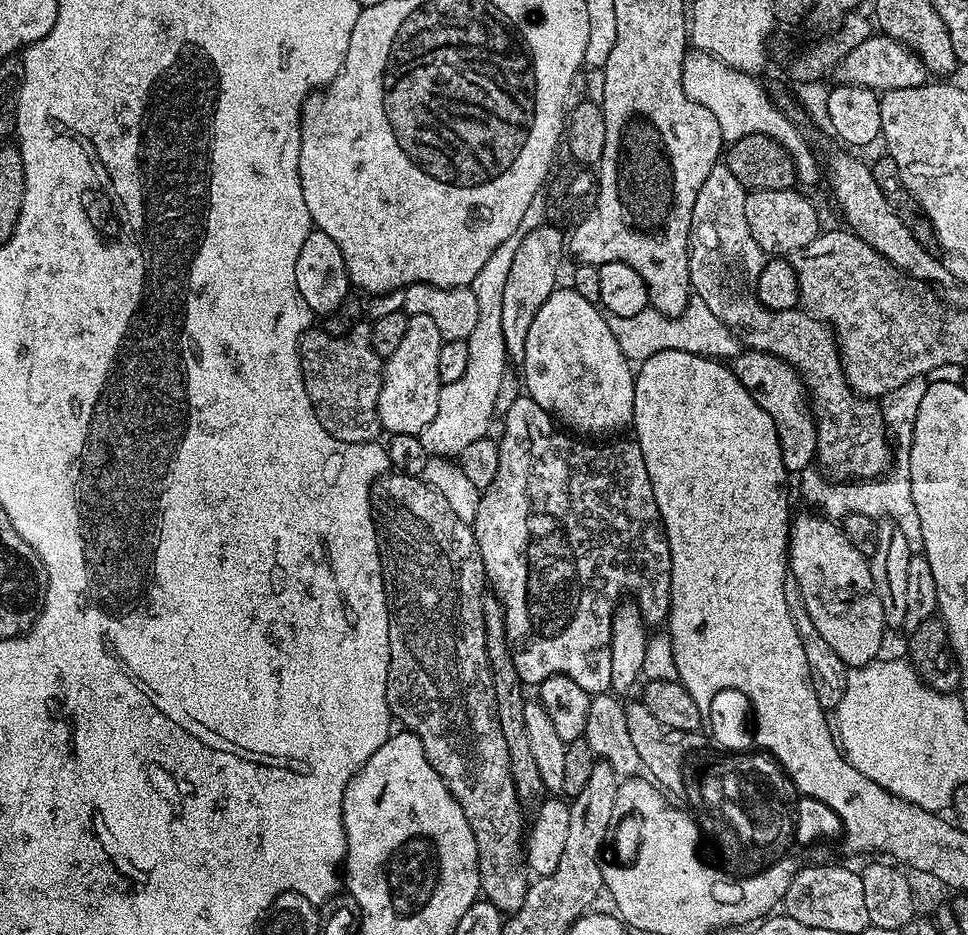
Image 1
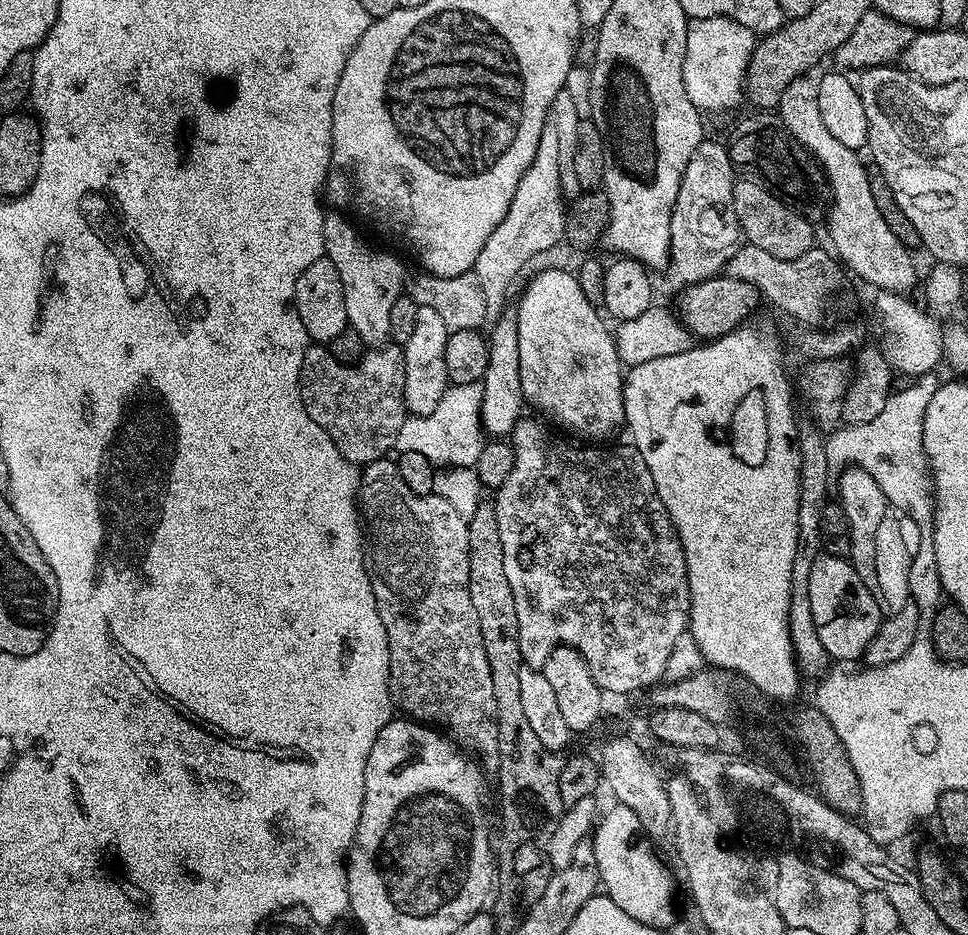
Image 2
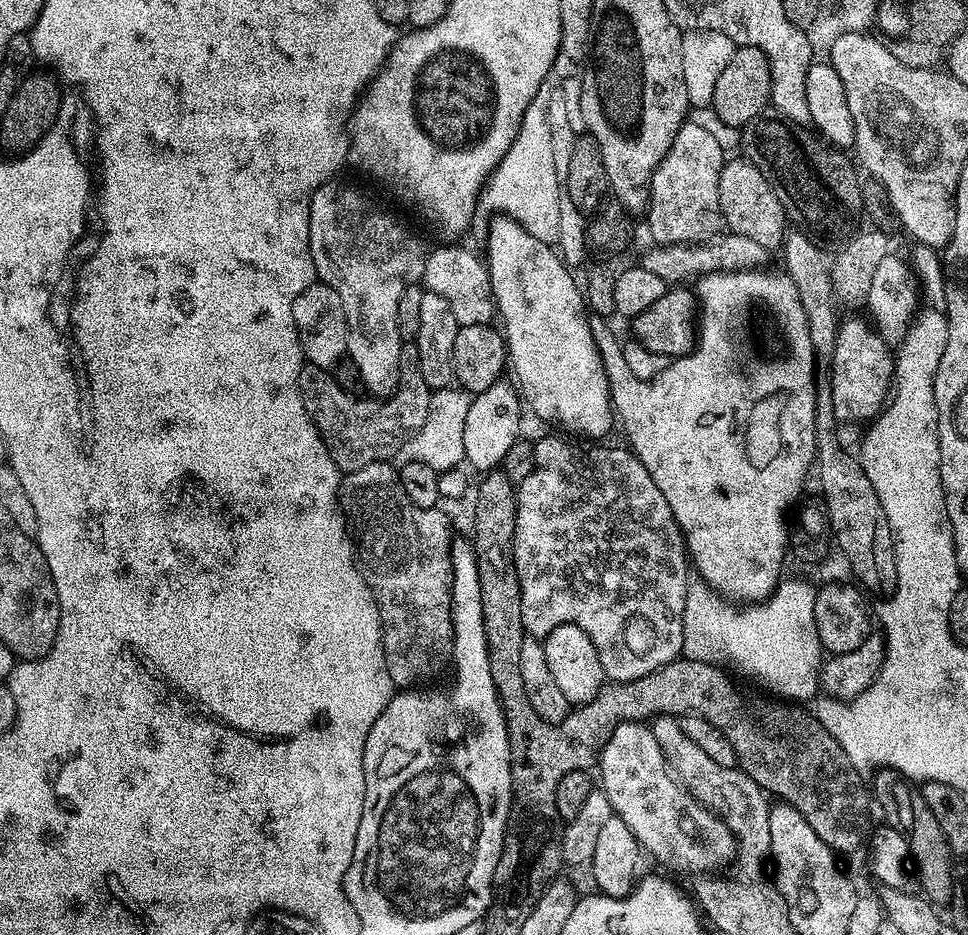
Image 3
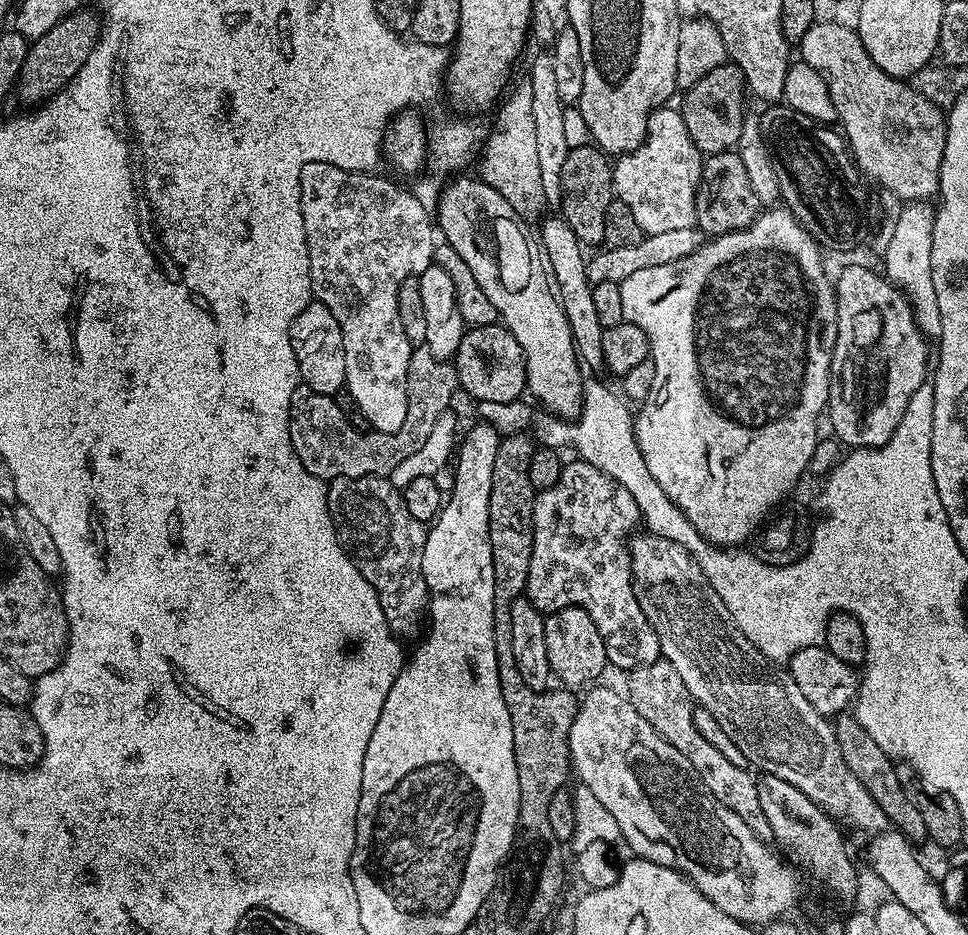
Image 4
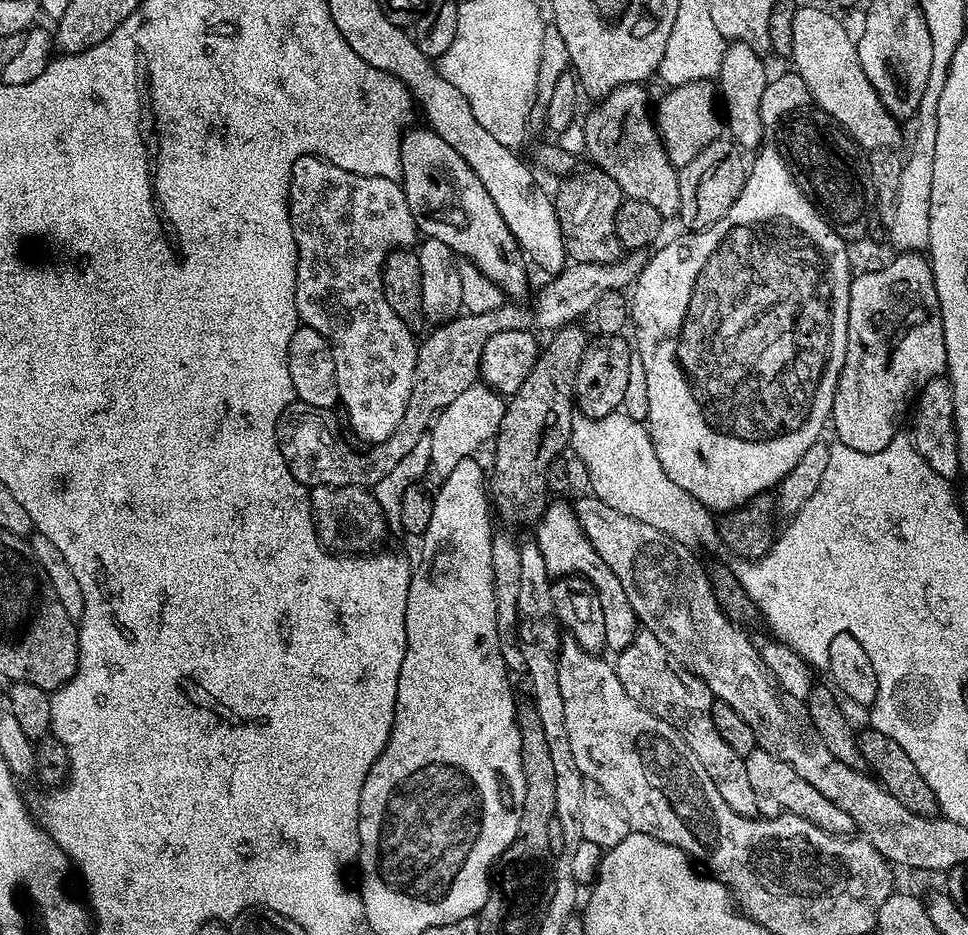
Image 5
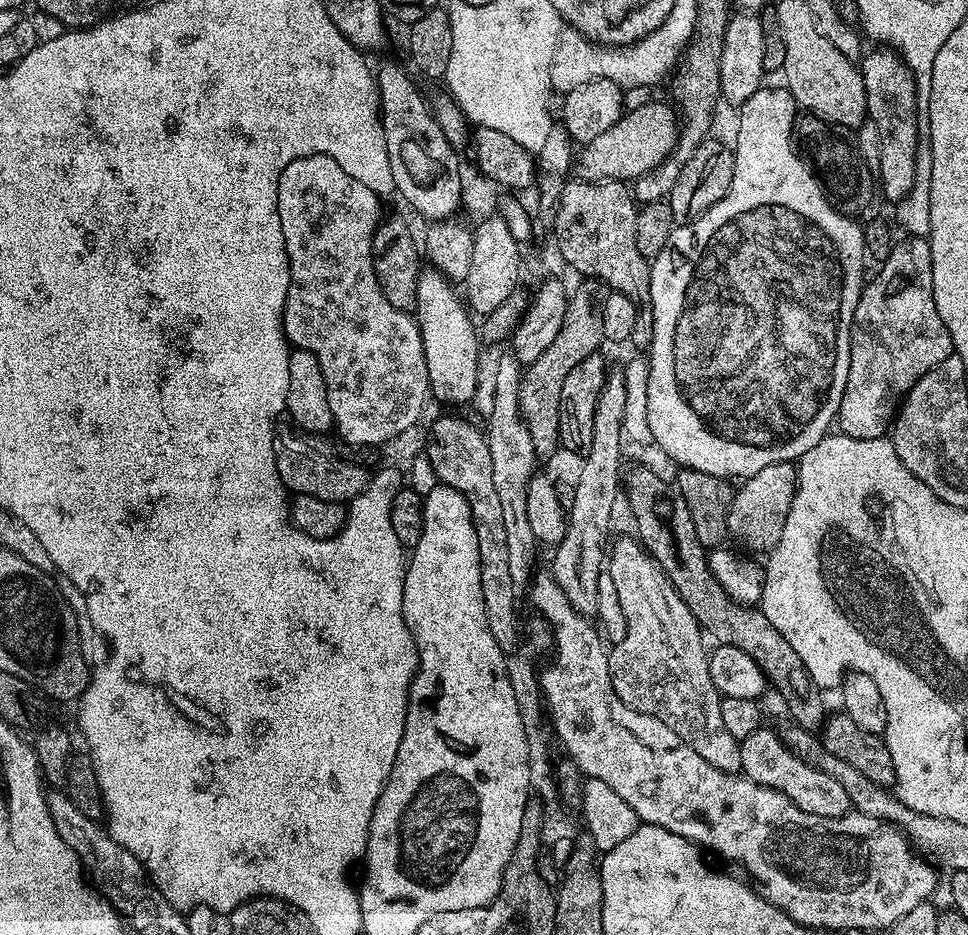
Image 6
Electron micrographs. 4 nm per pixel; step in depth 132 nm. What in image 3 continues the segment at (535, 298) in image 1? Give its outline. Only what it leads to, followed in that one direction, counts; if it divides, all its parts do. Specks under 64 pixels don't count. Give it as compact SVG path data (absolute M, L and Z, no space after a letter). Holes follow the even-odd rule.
M504 378L494 382L494 386L490 386L490 390L482 390L472 396L470 410L466 414L466 431L462 438L466 445L464 458L469 469L477 468L480 474L487 474L503 465L506 450L510 450L510 446L514 446L514 442L521 439L522 436L522 432L520 432L520 408L522 412L522 401L515 383L508 381L507 384L507 379Z

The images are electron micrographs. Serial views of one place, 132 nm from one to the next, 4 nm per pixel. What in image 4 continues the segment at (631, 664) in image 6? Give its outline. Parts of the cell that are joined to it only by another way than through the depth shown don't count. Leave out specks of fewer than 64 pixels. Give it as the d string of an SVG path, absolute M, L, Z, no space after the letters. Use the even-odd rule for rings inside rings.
M661 658L653 664L631 669L627 676L626 695L634 710L638 710L638 714L642 714L642 718L646 718L646 722L650 722L650 726L654 726L654 730L658 730L658 734L670 742L670 746L686 754L690 766L694 766L698 778L702 778L706 790L710 790L718 802L734 810L734 814L738 814L738 818L742 818L742 822L754 830L759 840L771 841L770 822L766 822L766 814L762 814L762 805L758 802L757 777L748 768L734 766L734 762L729 762L720 751L710 746L710 742L706 742L706 738L702 738L698 726L694 726L692 695L690 690L686 690L686 682L682 682L678 670L674 670L668 660Z

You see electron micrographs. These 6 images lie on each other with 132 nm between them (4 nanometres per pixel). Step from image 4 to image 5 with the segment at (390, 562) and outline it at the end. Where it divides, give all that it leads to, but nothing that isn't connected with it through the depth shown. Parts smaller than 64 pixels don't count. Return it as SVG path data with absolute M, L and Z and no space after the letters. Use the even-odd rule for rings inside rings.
M323 484L320 488L311 489L310 499L316 538L333 554L343 553L344 544L356 551L353 553L371 553L368 551L372 548L372 540L380 540L388 532L389 521L382 515L376 497L369 489L358 486L331 488Z

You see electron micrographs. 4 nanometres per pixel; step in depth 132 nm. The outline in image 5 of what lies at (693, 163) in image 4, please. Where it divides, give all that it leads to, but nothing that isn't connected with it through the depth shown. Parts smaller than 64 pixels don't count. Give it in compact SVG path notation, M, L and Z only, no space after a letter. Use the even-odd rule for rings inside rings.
M627 84L603 97L582 120L587 155L601 172L608 172L618 182L627 199L650 202L658 214L672 218L679 213L678 182L680 174L670 162L655 119L648 117L648 92L644 84Z

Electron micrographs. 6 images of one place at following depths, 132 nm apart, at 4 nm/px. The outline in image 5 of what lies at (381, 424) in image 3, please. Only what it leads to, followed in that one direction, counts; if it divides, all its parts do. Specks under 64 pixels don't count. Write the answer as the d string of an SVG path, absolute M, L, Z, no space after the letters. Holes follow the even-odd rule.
M506 302L502 306L498 306L498 310L490 310L490 314L461 314L454 317L453 320L433 327L432 333L425 340L421 339L416 349L416 365L410 386L410 402L406 406L406 414L402 414L402 422L398 422L394 434L390 434L390 438L386 438L386 442L378 442L365 447L363 449L365 452L355 452L344 441L344 436L340 433L340 424L336 421L337 413L333 409L315 408L299 402L289 404L286 410L282 410L280 421L276 423L276 445L280 447L282 458L286 458L286 462L290 466L290 474L294 474L294 478L298 478L298 482L302 482L309 489L320 488L323 484L331 488L358 486L371 489L378 482L382 482L382 478L386 478L386 474L390 474L390 470L394 470L394 466L401 464L412 453L414 446L418 446L418 442L425 439L430 425L440 412L448 407L462 390L477 383L480 375L482 346L486 346L486 342L490 342L490 338L494 338L494 334L502 334L511 328L527 329L529 327L527 310L519 308L516 304L519 303Z

